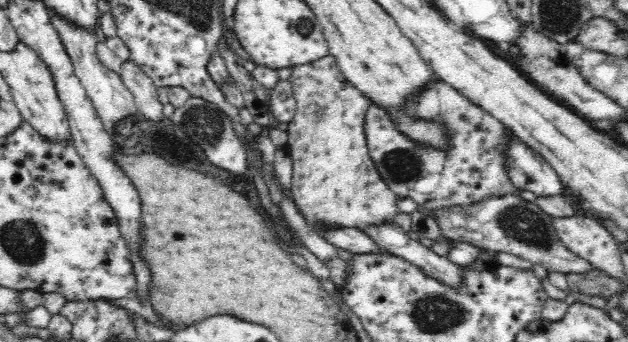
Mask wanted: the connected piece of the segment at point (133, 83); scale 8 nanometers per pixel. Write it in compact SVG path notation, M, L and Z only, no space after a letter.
M132 61L124 62L120 69L120 78L124 86L132 93L137 113L143 123L162 123L166 115L162 103L158 101L157 88L145 77Z

